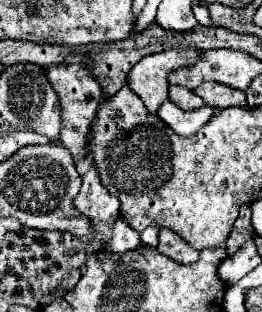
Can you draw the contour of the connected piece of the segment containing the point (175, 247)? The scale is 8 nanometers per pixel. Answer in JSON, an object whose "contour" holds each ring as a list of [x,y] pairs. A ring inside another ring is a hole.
{"contour":[[[163,229],[159,233],[159,253],[167,255],[169,259],[177,261],[177,263],[195,263],[199,259],[199,251],[193,249],[191,245],[187,245],[177,233]]]}

